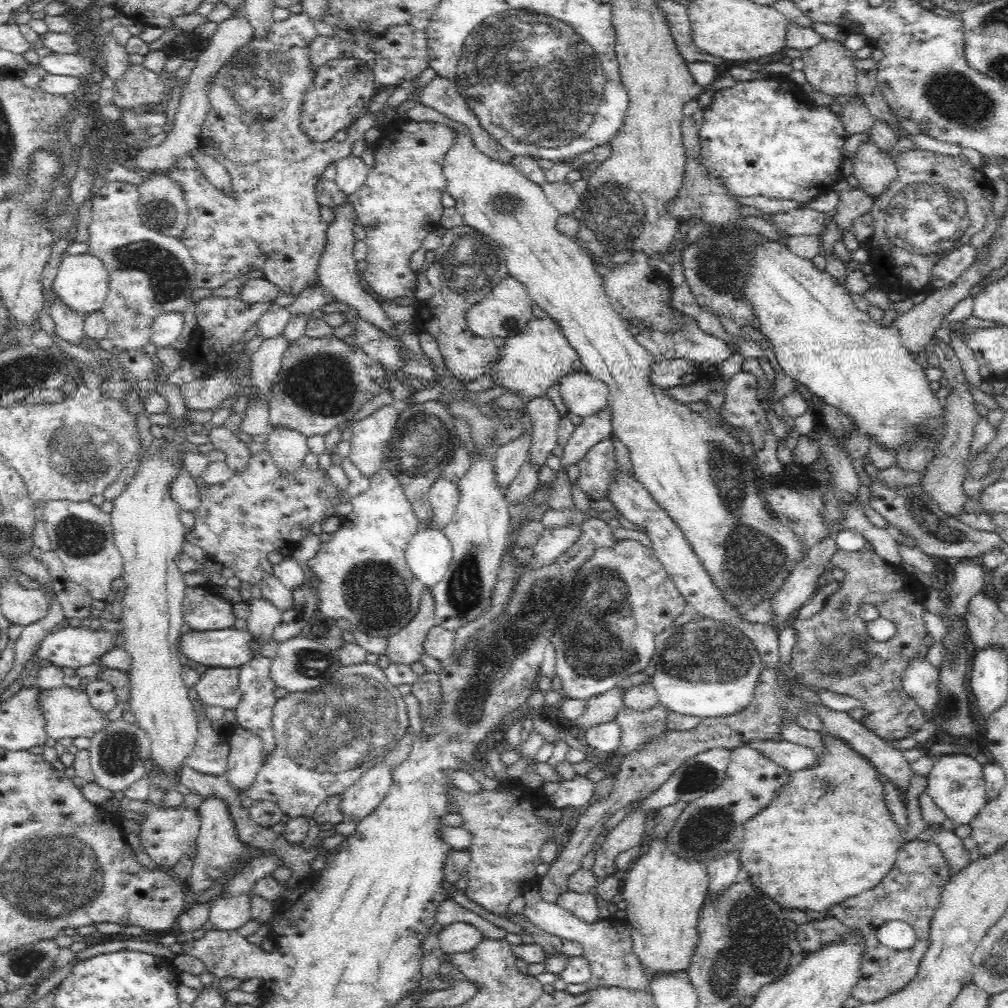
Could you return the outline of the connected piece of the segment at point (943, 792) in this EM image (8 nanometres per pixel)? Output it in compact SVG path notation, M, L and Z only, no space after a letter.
M942 751L936 754L935 761L929 774L926 775L925 792L936 803L936 806L946 813L955 826L968 825L981 813L987 803L983 765L979 764L973 755L947 755Z

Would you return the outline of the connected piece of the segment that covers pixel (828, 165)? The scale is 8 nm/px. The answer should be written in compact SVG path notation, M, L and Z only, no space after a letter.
M787 76L769 79L755 79L751 81L739 81L730 88L724 88L717 91L713 100L703 111L703 121L700 125L699 137L701 140L701 156L702 162L712 171L714 175L721 175L726 181L726 186L729 191L738 196L767 196L770 199L778 200L794 200L798 203L809 203L816 200L823 194L833 192L833 187L838 184L838 178L843 177L841 159L843 156L843 148L846 144L846 139L849 137L846 133L846 128L842 125L841 117L838 117L828 106L817 105L816 103L808 102L802 88L788 81Z

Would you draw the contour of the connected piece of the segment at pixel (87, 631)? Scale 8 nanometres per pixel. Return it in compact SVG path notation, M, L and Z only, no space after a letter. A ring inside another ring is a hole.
M68 625L68 628L46 634L36 654L58 669L72 672L99 661L114 649L118 640L123 640L120 632L104 632L103 629L94 630L81 625L80 628L70 628Z

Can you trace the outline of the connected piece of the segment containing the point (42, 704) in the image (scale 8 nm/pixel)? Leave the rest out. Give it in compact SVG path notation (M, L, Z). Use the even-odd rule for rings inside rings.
M62 686L55 690L40 689L38 697L40 697L38 698L38 707L40 707L40 713L46 721L46 735L56 741L62 738L75 739L78 737L92 739L97 732L110 724L105 720L106 715L96 711L96 708L92 706L86 692L81 692L77 688Z

